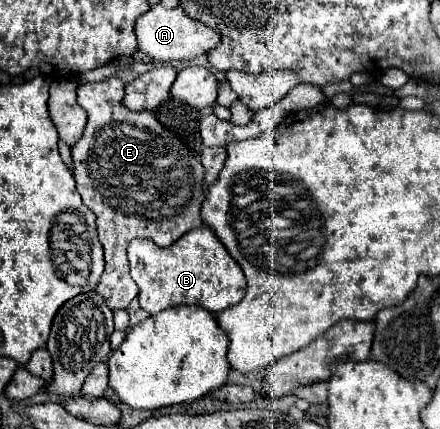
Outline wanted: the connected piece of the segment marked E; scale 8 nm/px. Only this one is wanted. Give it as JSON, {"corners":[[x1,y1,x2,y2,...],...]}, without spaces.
{"corners":[[110,76,100,82,80,84,76,94,78,104,88,112,88,124,82,138,72,146,72,160,76,166,74,178,82,202,96,214,98,238,104,246,106,260,106,268,96,286,96,292,106,300,106,306,110,310,120,310,138,296,138,288,130,278,126,260,128,242,132,238,150,238,160,246,170,246,188,230,198,228,202,224,200,206,206,198,202,188,204,168,200,156,186,148,170,130,166,130,152,112,130,112,122,106,124,82,120,78]]}

